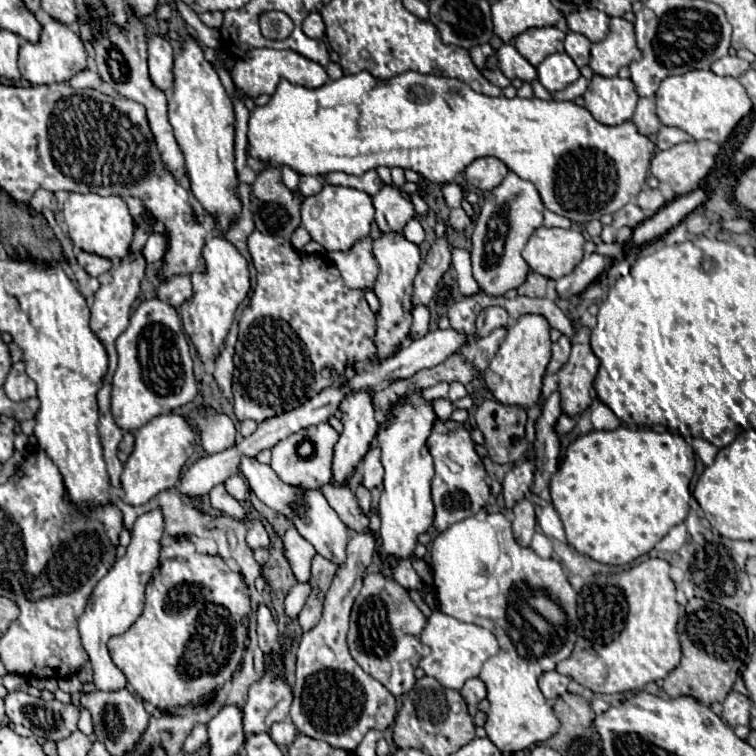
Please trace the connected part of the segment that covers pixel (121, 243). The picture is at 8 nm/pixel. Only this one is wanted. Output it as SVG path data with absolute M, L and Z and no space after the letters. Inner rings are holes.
M69 194L63 204L63 220L69 226L69 238L85 252L105 256L109 260L123 258L133 240L133 216L121 196L97 196L97 194Z

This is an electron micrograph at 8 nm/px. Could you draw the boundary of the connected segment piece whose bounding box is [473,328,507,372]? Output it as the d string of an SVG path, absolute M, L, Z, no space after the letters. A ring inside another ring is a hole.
M495 328L489 336L477 338L477 342L475 342L475 344L477 344L477 350L475 350L473 364L475 364L475 368L477 368L479 372L483 372L483 370L489 366L491 358L495 356L497 348L501 346L501 340L505 338L505 332L507 332L507 328Z

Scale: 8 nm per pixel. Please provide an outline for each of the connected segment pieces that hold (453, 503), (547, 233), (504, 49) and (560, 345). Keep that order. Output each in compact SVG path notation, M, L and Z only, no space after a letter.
M439 418L433 424L433 432L429 434L427 448L435 462L435 478L431 482L431 496L435 504L435 520L433 526L437 532L445 532L449 524L455 524L463 518L475 516L491 498L489 486L485 482L485 466L475 452L475 442L471 438L471 428L467 424L459 424L455 420L441 422Z
M541 226L531 234L523 248L523 260L533 272L557 280L581 262L583 242L585 238L579 230Z
M503 44L499 50L497 50L497 58L499 58L499 68L501 72L509 78L509 80L515 80L519 78L521 82L533 82L537 80L537 70L535 66L531 66L517 50L515 46L511 44Z
M561 336L557 342L553 342L553 358L547 366L547 374L555 374L569 358L571 352L571 340L567 336Z

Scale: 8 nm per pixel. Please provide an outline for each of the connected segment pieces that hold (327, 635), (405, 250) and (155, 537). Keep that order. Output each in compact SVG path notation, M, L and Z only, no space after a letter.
M369 512L369 530L355 532L347 546L347 562L337 570L325 596L319 624L303 634L297 648L297 680L293 686L291 720L305 736L323 740L335 748L353 752L369 730L385 730L395 720L395 696L351 658L347 646L349 614L367 566L375 554L375 534L379 532L379 512Z
M381 234L379 238L373 240L373 256L379 262L379 274L377 274L377 284L375 284L375 294L379 298L379 312L377 312L377 332L373 336L375 342L375 354L369 356L371 364L379 364L387 358L393 358L401 342L409 338L411 332L411 310L413 310L413 276L417 276L419 270L419 248L411 242L407 242L403 236L397 234Z
M161 510L147 512L137 518L135 528L131 532L131 544L127 546L127 554L113 564L113 568L107 572L105 578L99 580L95 586L89 604L85 612L79 618L79 634L85 652L89 654L89 660L93 664L93 684L97 690L103 692L115 692L127 686L125 674L113 664L107 640L111 636L125 634L131 624L139 618L143 612L143 600L145 600L145 584L151 580L153 570L159 566L159 538L163 534L163 516Z

